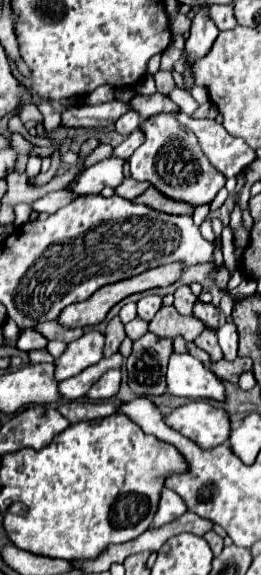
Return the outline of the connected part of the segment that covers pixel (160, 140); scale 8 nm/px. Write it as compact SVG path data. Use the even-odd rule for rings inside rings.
M174 114L152 116L144 120L140 126L144 130L146 140L128 160L132 178L150 182L160 194L164 194L170 200L186 202L194 208L210 204L224 186L226 178L210 164L210 160L206 160L194 132L184 130L174 118Z

